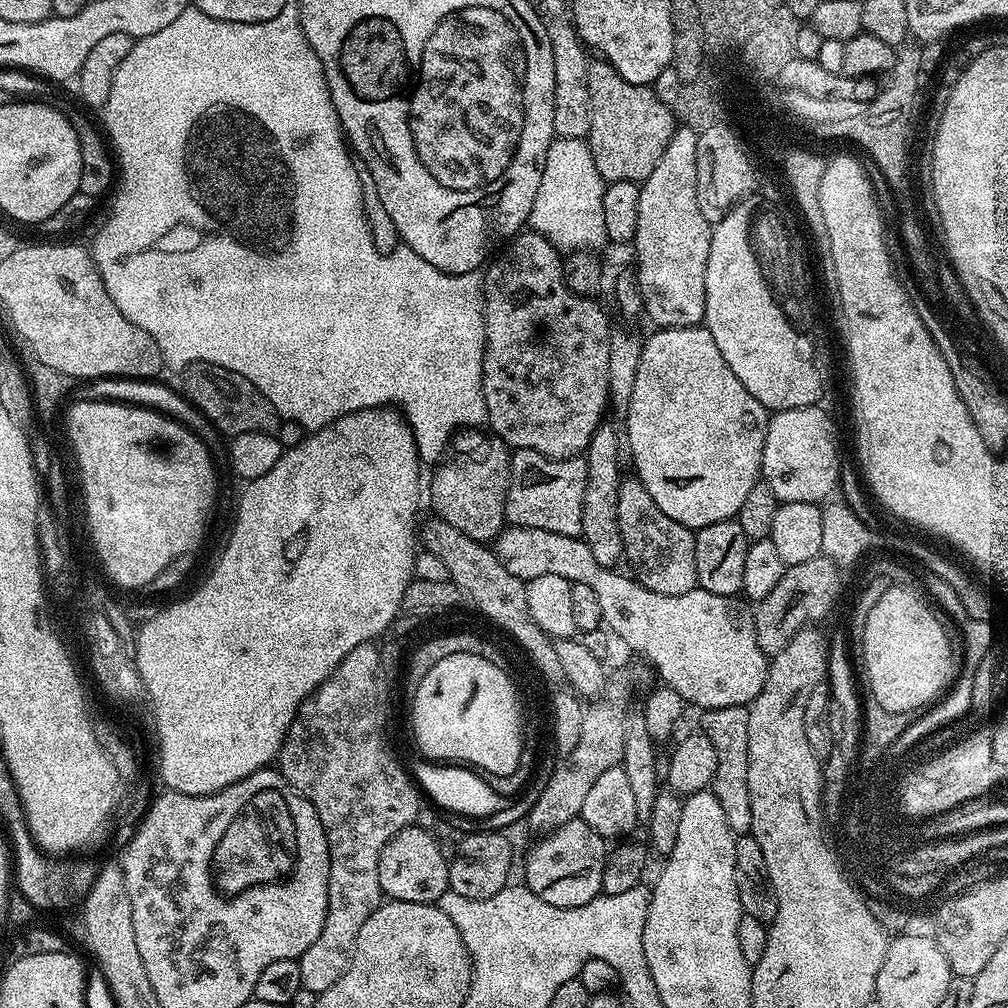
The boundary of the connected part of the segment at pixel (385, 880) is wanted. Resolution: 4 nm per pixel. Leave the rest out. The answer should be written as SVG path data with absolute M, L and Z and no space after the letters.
M427 827L404 828L382 850L378 858L380 891L388 900L436 904L448 887L448 861L441 850L441 841Z

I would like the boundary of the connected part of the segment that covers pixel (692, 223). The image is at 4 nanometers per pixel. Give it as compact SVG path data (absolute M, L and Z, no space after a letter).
M687 126L677 127L676 133L672 135L670 146L666 146L666 150L662 154L662 158L658 158L658 166L654 166L654 170L640 184L640 197L638 198L638 230L634 241L634 249L636 248L636 268L634 270L636 280L640 283L640 293L644 298L644 312L646 316L656 323L657 329L662 328L694 328L697 327L704 319L704 311L706 310L706 266L710 258L710 246L712 245L713 225L706 222L706 218L702 218L702 209L698 206L698 150L696 149L696 137L698 132Z

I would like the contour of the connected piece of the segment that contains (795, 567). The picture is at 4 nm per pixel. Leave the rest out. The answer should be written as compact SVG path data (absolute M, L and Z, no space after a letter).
M822 556L810 558L810 562L798 562L785 567L782 578L778 578L778 586L766 594L766 598L758 601L754 608L752 624L756 628L758 646L765 656L776 656L798 634L798 629L807 617L820 616L836 591L836 573L832 571L832 565L825 564Z

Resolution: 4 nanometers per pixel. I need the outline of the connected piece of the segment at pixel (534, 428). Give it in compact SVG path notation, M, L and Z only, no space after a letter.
M524 230L508 246L504 253L501 251L487 265L488 273L482 276L482 386L488 411L487 423L492 424L491 431L499 436L509 449L529 448L538 454L549 456L551 460L569 460L587 449L594 430L602 422L605 417L603 414L606 414L610 404L607 380L611 350L608 316L595 304L595 299L579 296L568 288L568 277L564 275L564 260L547 238L533 230Z

